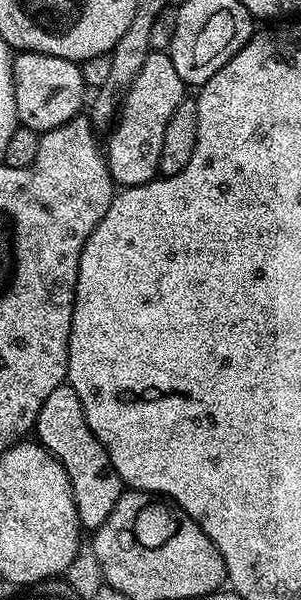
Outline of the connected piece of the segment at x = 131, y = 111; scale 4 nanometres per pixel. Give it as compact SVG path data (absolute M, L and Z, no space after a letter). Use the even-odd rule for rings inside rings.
M168 51L150 52L147 62L143 62L143 70L139 70L135 82L131 82L129 93L125 95L119 109L119 119L112 129L109 152L107 148L109 174L118 185L134 188L158 175L163 133L167 131L167 122L171 122L171 114L175 114L186 96L187 85L179 78Z

